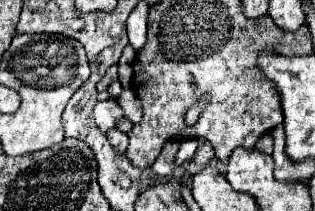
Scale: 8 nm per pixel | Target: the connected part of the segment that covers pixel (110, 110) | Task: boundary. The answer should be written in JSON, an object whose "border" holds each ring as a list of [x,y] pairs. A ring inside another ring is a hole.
{"border":[[[108,98],[104,102],[96,102],[96,106],[92,110],[92,120],[104,134],[110,128],[114,128],[122,118],[124,118],[124,112],[114,98]]]}

